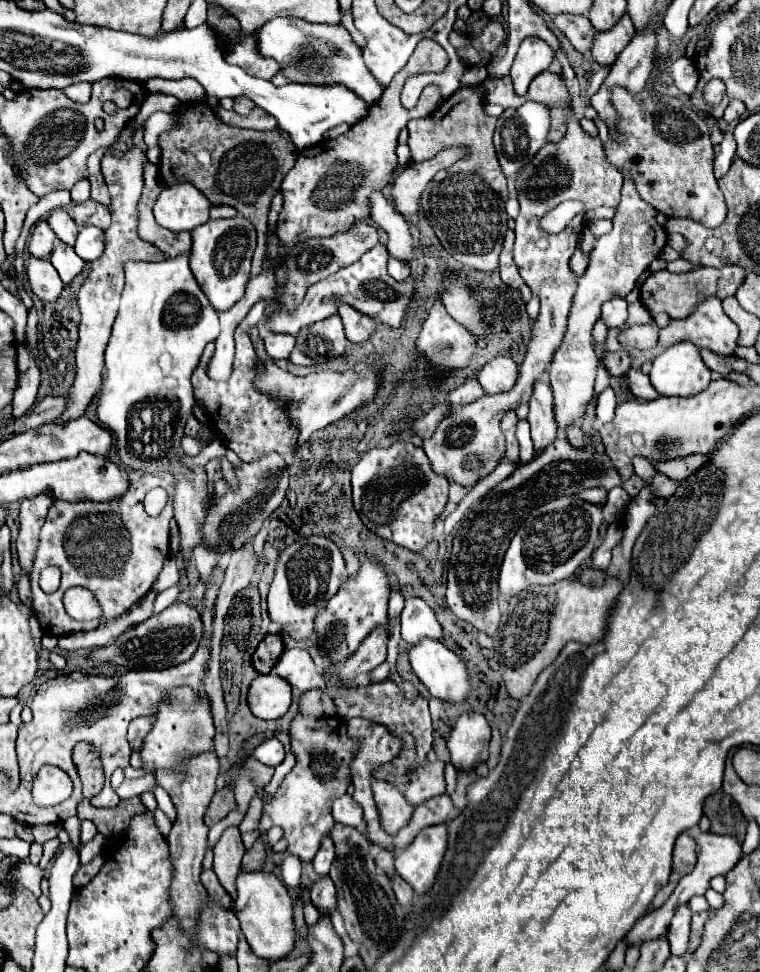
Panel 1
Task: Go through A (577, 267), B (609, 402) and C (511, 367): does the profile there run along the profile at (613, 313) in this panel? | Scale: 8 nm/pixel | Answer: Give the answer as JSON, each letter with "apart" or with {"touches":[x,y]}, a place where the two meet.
{"A":"apart","B":"apart","C":"apart"}

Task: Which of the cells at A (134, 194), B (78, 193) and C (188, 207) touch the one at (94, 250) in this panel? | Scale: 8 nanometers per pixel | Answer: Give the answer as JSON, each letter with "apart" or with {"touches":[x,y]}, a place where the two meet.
{"A":{"touches":[104,248]},"B":"apart","C":"apart"}

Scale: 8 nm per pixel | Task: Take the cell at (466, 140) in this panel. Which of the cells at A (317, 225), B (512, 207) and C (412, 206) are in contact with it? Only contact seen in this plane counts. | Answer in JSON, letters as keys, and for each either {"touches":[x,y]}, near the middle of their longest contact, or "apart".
{"A":{"touches":[425,116]},"B":{"touches":[507,200]},"C":{"touches":[442,169]}}

